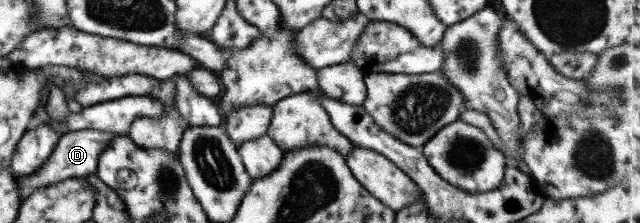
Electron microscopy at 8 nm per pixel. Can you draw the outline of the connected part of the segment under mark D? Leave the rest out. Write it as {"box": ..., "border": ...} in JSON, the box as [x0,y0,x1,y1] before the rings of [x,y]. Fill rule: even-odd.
{"box":[16,128,116,199],"border":[[[86,128],[84,130],[63,133],[59,137],[56,148],[52,152],[50,158],[44,162],[41,170],[32,177],[16,177],[20,198],[24,199],[32,194],[34,190],[45,188],[49,184],[56,184],[68,178],[80,178],[95,173],[98,168],[98,158],[102,154],[102,150],[106,150],[106,146],[116,138],[116,133],[112,131],[100,131],[98,129]]]}

